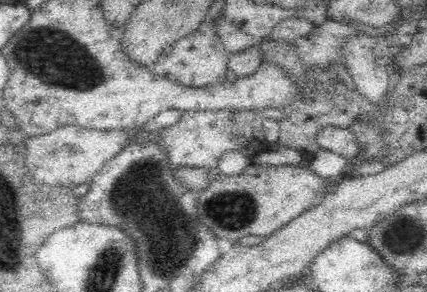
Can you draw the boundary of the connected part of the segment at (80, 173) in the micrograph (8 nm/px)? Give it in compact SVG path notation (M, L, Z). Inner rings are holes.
M68 124L50 133L30 136L25 145L25 164L32 175L41 182L55 186L77 186L88 183L116 153L120 153L132 141L142 137L146 124L132 129L111 129L108 131L90 129Z

